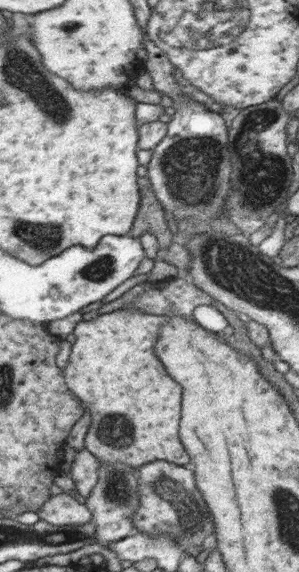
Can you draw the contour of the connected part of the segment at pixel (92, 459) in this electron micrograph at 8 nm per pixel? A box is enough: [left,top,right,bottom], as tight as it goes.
[64,449,99,497]

